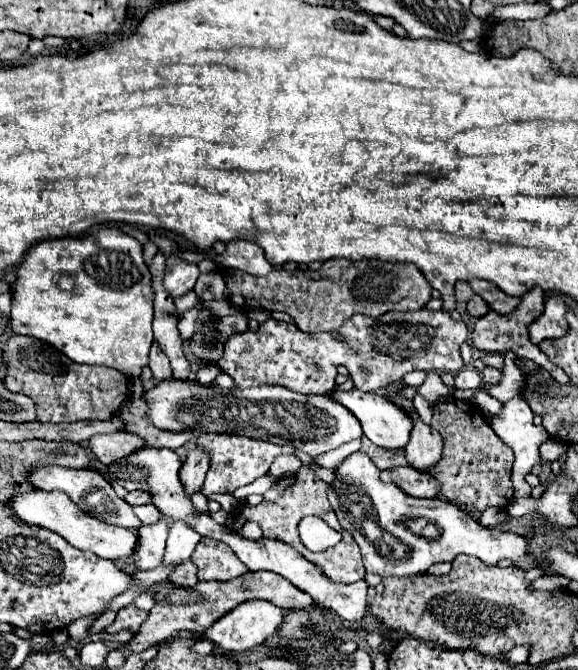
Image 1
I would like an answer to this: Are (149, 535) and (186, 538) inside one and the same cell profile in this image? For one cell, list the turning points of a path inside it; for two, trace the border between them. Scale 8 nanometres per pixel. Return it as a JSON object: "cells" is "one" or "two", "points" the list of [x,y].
{"cells":"two","points":[[162,565],[163,558],[166,552],[166,541],[168,538],[168,531],[171,522]]}

